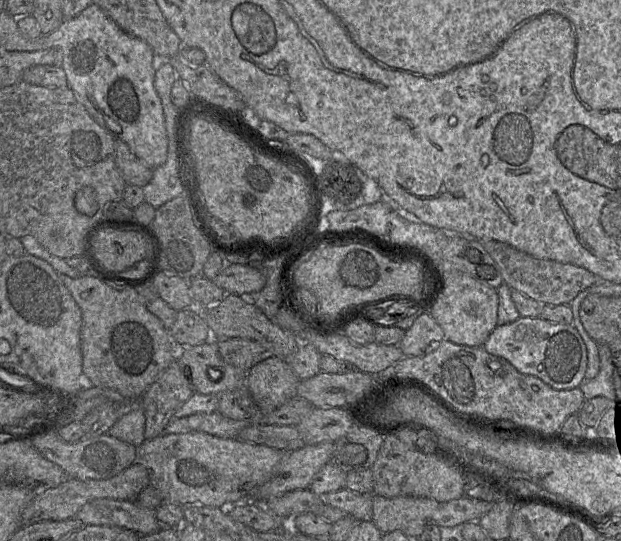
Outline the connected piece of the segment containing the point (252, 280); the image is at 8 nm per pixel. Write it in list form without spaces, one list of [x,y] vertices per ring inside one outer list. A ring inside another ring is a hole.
[[[226,264],[211,281],[226,294],[253,296],[263,289],[266,278],[262,269],[241,264]]]

